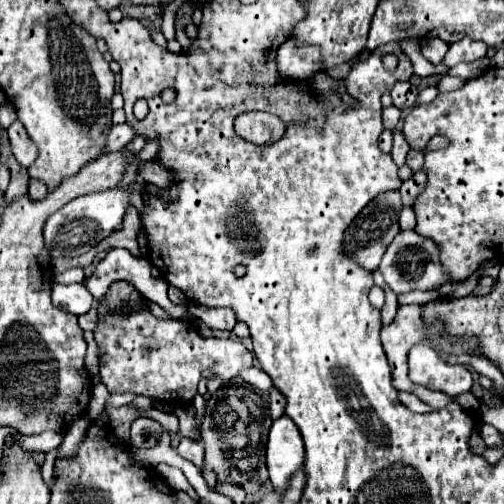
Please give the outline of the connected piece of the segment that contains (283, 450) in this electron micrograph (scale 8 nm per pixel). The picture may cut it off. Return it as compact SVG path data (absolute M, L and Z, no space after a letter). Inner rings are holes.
M283 415L271 425L267 439L267 469L271 485L277 493L287 489L289 479L303 467L303 461L305 451L301 433L295 423Z

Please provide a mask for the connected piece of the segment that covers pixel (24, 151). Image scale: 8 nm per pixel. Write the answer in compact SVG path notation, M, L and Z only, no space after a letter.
M15 121L9 129L7 129L7 135L9 135L9 143L11 143L11 151L13 151L13 157L23 165L23 167L29 167L35 157L37 157L37 147L33 145L33 141L29 139L25 127Z

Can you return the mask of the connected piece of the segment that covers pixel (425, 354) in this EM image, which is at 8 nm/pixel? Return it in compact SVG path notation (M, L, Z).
M413 345L409 351L409 379L427 389L437 389L447 395L461 395L471 389L473 375L465 365L451 365L441 355L425 345Z

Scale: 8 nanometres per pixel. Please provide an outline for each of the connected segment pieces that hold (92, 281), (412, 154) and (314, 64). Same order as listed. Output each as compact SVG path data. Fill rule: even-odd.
M111 249L107 257L95 267L93 275L87 277L83 283L95 295L95 299L101 299L107 291L107 287L117 280L130 282L138 291L141 291L149 301L161 305L165 309L165 303L171 303L167 297L167 283L163 277L155 279L151 275L151 263L147 257L135 257L127 249Z
M411 149L409 153L407 153L407 165L413 169L413 173L415 171L419 171L419 169L423 169L423 153L421 151L417 151L417 149Z
M285 41L277 49L277 71L285 79L303 81L309 79L311 73L319 69L319 49L317 47L305 47L301 43Z

